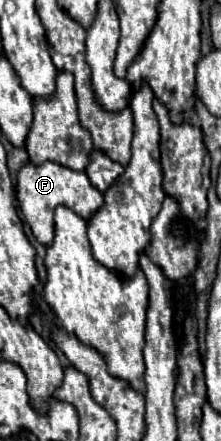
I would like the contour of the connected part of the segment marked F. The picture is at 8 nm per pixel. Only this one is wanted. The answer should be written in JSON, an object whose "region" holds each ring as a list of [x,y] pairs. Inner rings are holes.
{"region":[[[46,161],[42,165],[26,163],[18,175],[16,197],[18,197],[20,211],[24,215],[24,221],[30,225],[34,237],[44,247],[52,245],[52,241],[54,241],[54,209],[58,205],[72,209],[76,215],[80,215],[86,221],[104,205],[104,195],[90,185],[90,181],[84,173],[76,173],[68,167],[62,167],[52,161]]]}

